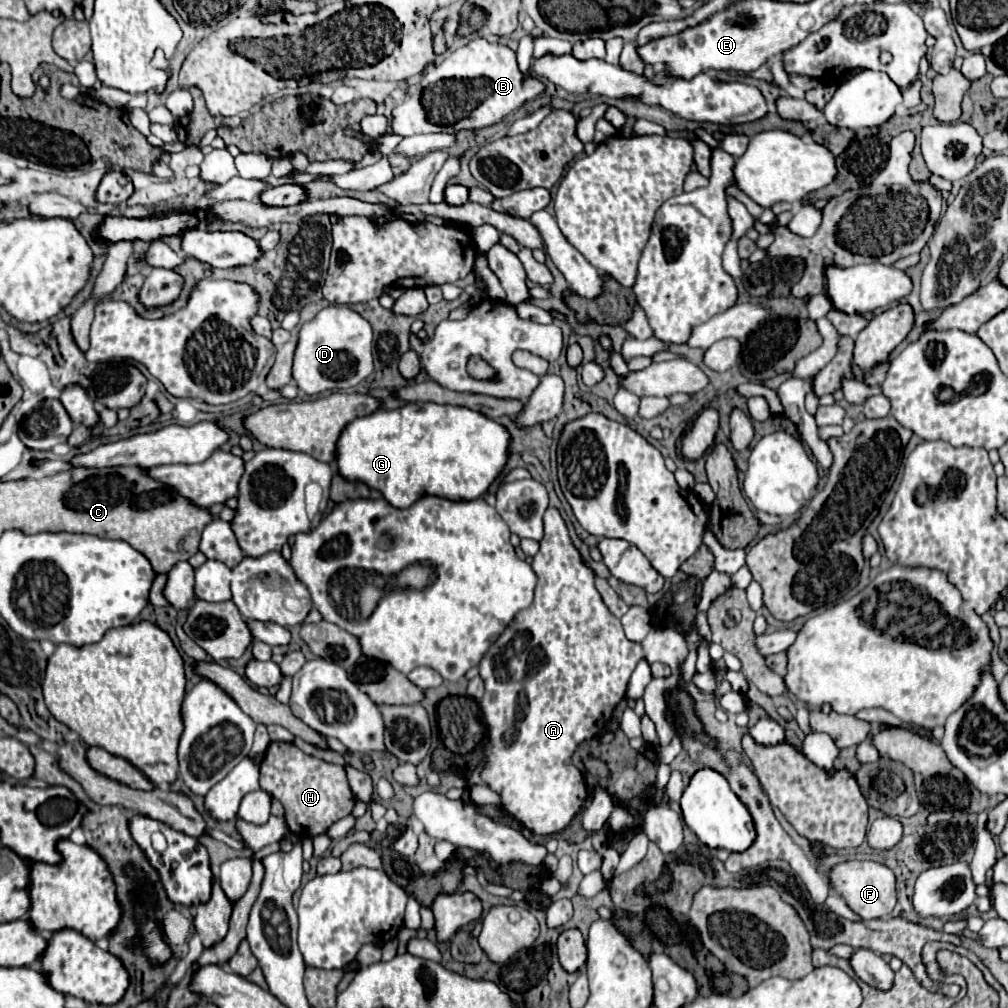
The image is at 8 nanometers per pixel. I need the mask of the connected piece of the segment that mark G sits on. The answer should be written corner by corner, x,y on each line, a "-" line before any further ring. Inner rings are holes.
408,403
392,411
378,409
366,417
350,421
336,443
336,465
338,473
346,481
362,481
370,489
380,491
392,507
406,509
422,495
438,495
452,501
470,501
482,497
492,481
502,473
508,461
508,441
510,435
502,425
472,409
436,403

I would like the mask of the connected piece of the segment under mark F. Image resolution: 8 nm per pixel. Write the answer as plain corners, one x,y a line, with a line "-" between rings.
844,861
830,869
830,887
844,897
846,905
862,919
888,917
896,905
896,877
894,873
876,861

